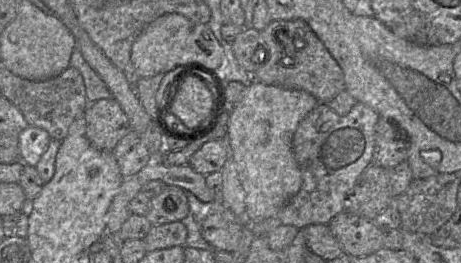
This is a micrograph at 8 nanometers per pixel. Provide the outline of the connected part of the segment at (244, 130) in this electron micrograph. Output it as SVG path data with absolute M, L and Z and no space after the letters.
M253 80L241 99L229 110L228 158L234 159L245 192L243 223L258 223L275 217L299 192L302 175L292 149L292 138L300 121L319 101L303 90L285 89Z

